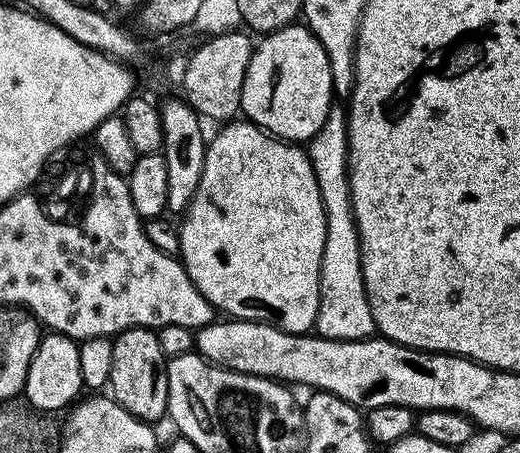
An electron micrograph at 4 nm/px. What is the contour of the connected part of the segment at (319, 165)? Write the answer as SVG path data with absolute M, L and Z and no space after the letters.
M341 103L332 104L329 119L307 147L326 211L327 233L321 275L322 303L315 329L318 336L328 341L366 341L378 332L371 300L364 285L359 229L356 227L355 212L352 209L348 120L348 108Z

